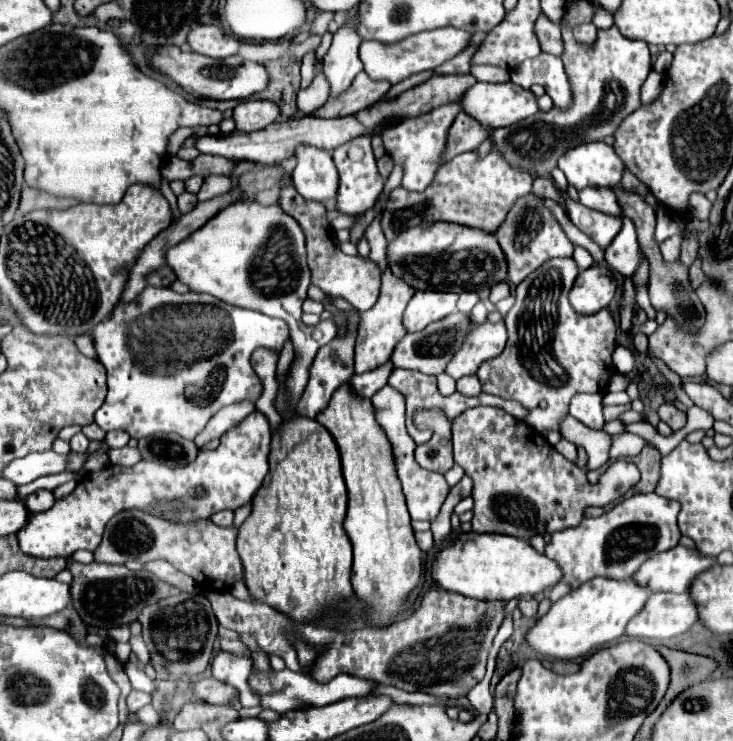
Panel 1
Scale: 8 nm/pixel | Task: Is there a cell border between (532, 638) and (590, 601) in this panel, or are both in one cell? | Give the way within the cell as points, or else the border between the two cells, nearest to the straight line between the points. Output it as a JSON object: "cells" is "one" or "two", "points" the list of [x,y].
{"cells":"one","points":[[587,599]]}

